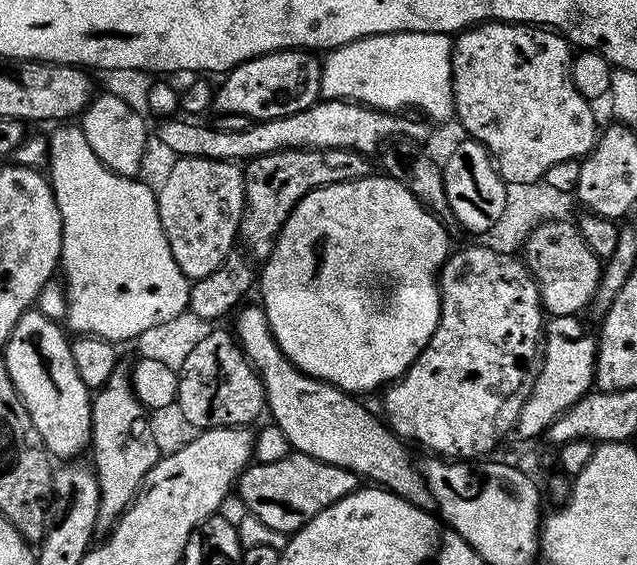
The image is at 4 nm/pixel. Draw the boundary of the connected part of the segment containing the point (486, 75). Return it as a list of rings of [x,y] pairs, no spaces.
[[[489,20],[483,24],[477,24],[471,28],[465,28],[455,37],[452,45],[452,102],[454,116],[465,128],[467,135],[482,144],[489,154],[492,155],[496,169],[504,179],[505,184],[510,183],[534,183],[543,181],[546,170],[558,162],[567,160],[580,160],[592,151],[596,144],[598,127],[596,128],[596,116],[592,113],[593,105],[578,90],[574,90],[572,81],[572,57],[573,49],[567,40],[555,30],[549,30],[543,26],[530,24],[508,24],[505,20]]]

